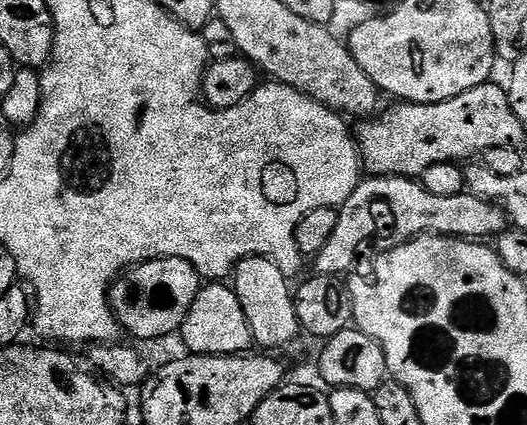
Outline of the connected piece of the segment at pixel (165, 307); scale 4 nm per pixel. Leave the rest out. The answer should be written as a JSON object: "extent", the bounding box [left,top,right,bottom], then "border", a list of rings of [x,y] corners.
{"extent":[110,257,203,341],"border":[[[158,257],[133,266],[110,286],[110,306],[114,309],[114,318],[125,332],[127,329],[142,341],[154,341],[157,337],[177,334],[181,330],[203,284],[203,278],[190,261],[179,257]]]}

